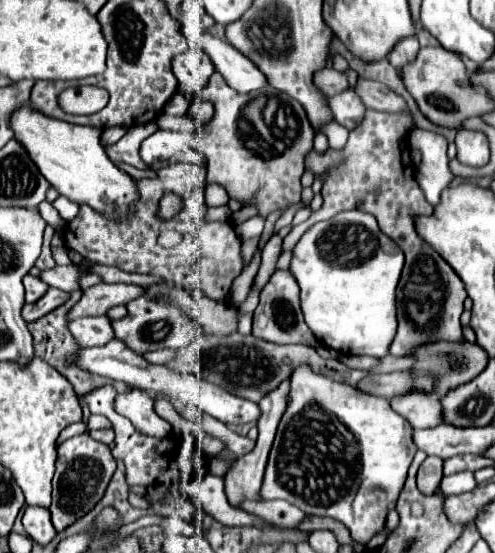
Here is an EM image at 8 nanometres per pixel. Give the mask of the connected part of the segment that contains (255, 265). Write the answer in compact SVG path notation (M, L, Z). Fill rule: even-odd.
M257 247L251 263L243 269L242 273L233 282L231 289L233 298L231 306L233 308L238 309L247 298L260 264L261 251L259 247Z

